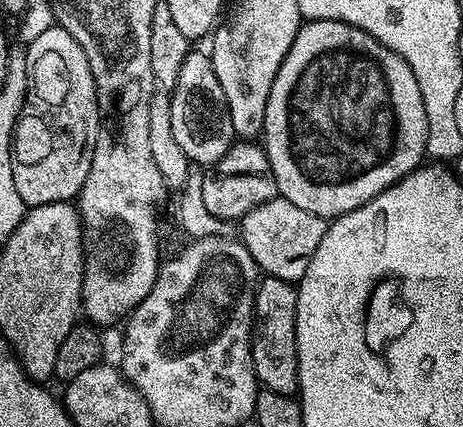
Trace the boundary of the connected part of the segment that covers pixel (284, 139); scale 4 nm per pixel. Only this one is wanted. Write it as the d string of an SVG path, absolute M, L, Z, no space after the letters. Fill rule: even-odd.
M310 19L301 22L298 37L294 37L294 45L290 45L290 53L282 61L282 65L278 69L278 77L274 77L274 85L270 85L270 97L266 101L262 146L265 153L268 154L279 198L298 205L298 209L306 209L306 213L314 213L318 217L331 221L337 215L345 215L366 205L374 197L381 195L387 187L399 183L411 171L421 166L428 146L428 122L426 121L422 93L418 89L418 81L414 77L410 65L406 65L406 61L402 57L398 57L398 53L386 49L386 45L382 45L377 39L370 37L370 33L342 21Z

